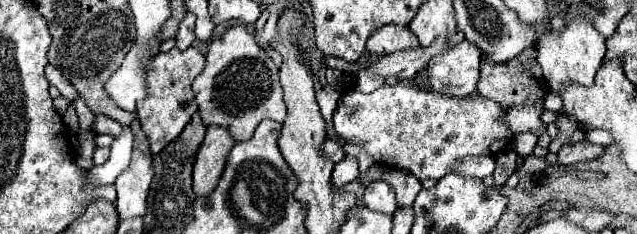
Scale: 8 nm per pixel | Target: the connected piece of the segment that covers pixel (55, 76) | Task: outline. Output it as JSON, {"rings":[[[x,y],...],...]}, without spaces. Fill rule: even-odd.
{"rings":[[[47,64],[45,66],[45,78],[47,78],[47,82],[51,84],[51,86],[55,86],[59,92],[61,92],[61,96],[65,96],[65,98],[69,98],[69,100],[73,100],[75,98],[75,88],[63,78],[63,74],[55,68],[55,66],[51,66],[51,64]]]}

